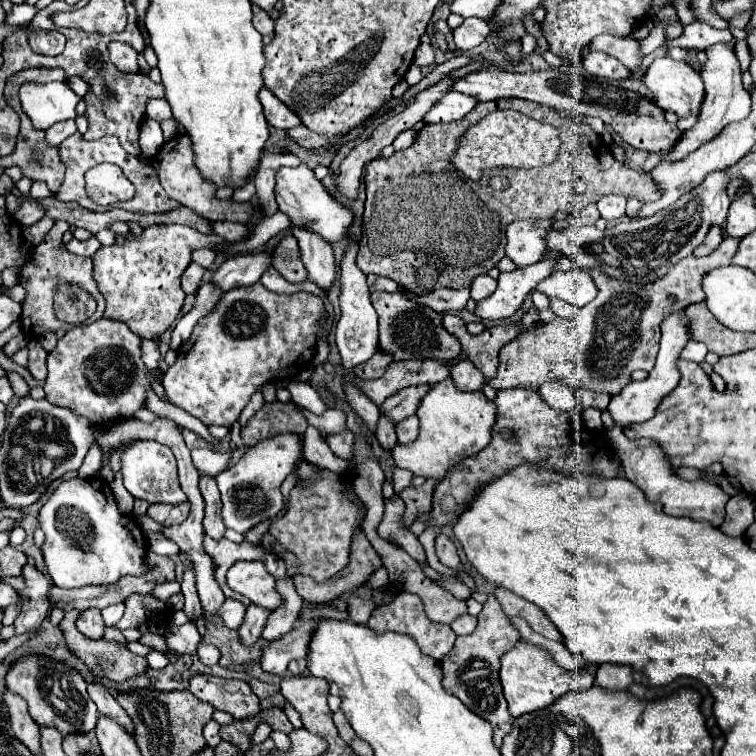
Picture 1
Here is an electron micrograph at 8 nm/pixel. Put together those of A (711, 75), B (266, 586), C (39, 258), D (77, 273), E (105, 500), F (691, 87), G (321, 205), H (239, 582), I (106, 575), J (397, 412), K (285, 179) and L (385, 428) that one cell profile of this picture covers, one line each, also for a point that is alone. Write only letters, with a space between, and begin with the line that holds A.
A
B H
C D
E I
F
G K
J
L

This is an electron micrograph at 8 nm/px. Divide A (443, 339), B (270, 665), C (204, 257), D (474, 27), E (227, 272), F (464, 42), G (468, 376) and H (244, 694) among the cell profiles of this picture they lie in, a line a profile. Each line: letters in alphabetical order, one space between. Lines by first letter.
A
B
C
D F
E
G
H

